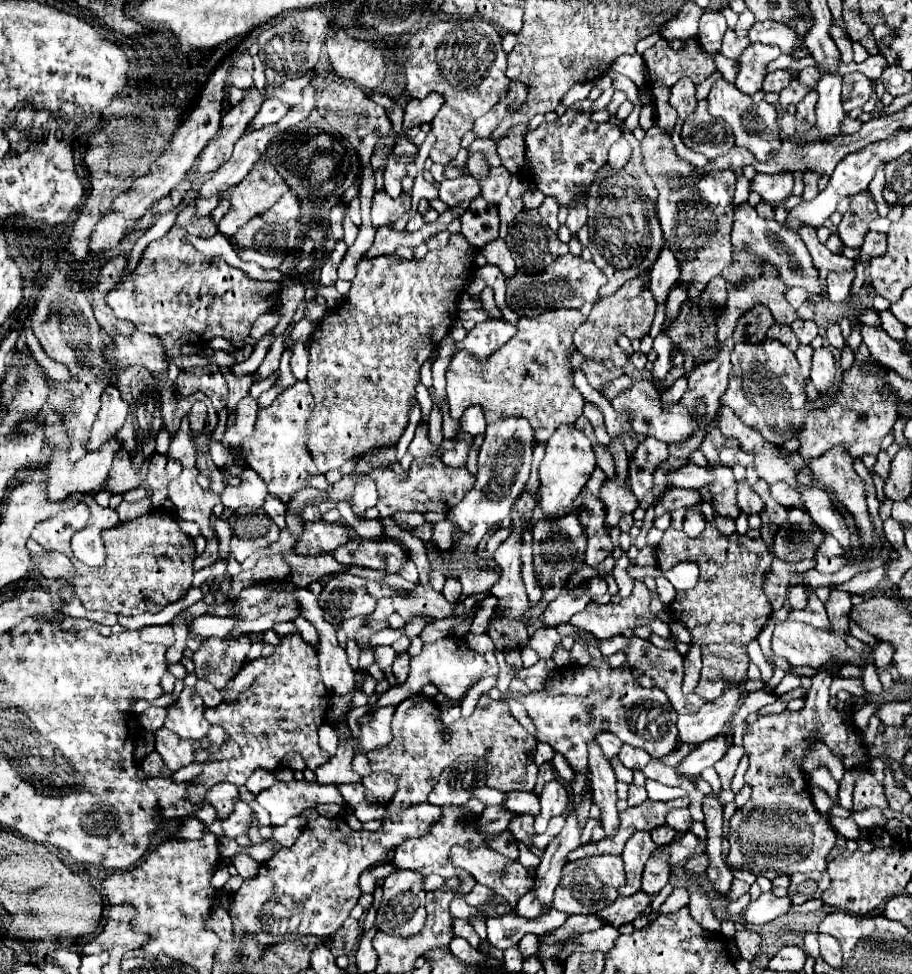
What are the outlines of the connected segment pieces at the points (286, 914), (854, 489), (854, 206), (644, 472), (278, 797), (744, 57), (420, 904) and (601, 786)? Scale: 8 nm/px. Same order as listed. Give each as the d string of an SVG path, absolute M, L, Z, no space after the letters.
M428 802L398 812L376 832L354 832L342 816L316 818L304 826L294 846L280 848L272 860L260 866L256 878L244 880L242 888L230 896L234 938L252 934L260 946L270 946L278 940L296 940L302 936L324 938L334 934L362 894L358 888L360 872L366 866L386 862L392 848L404 840L424 836L434 820L440 818L442 808Z
M834 446L824 452L818 460L810 462L810 470L824 484L826 490L834 492L836 498L850 510L856 518L856 526L864 536L864 544L872 542L872 522L866 506L864 482L854 472L854 457L844 448Z
M858 192L858 196L850 196L850 210L842 216L838 224L838 236L846 246L862 246L864 236L868 232L868 224L876 218L876 204L868 192Z
M646 438L644 442L638 444L628 472L630 472L630 488L634 496L640 500L650 488L652 488L652 478L658 468L668 458L668 444L662 444L660 440Z
M278 782L272 788L262 790L256 802L264 806L270 814L272 826L282 826L288 818L300 816L320 804L344 804L338 788L332 784L308 784L308 782Z
M752 42L738 58L738 76L736 86L746 94L756 94L762 90L762 80L766 76L766 66L780 56L778 46L768 46L760 42Z
M398 870L384 880L384 896L378 908L378 916L376 916L378 930L400 934L400 936L412 936L420 932L426 920L426 908L424 908L426 890L422 888L422 882L424 882L424 876L410 870Z
M596 740L590 742L588 752L590 752L588 780L592 786L592 802L602 810L602 826L604 826L606 834L610 836L618 826L616 776L614 776L614 770L610 766L610 762L606 760L606 756L602 754L602 748Z

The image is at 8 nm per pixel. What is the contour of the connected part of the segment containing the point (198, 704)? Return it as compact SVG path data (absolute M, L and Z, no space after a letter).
M184 688L180 692L180 698L168 710L164 726L190 740L200 740L208 734L210 724L206 724L204 718L204 702L194 688Z

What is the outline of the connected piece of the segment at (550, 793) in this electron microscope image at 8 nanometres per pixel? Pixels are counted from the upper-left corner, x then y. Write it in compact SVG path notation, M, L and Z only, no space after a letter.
M552 780L552 782L544 784L544 790L540 792L538 798L540 798L540 814L534 820L534 830L538 834L542 834L542 832L546 832L546 826L548 826L550 818L560 816L560 814L566 812L568 792L558 780Z

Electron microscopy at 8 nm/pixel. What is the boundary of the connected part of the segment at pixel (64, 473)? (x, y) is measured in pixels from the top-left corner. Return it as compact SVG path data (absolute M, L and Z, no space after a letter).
M116 440L106 442L94 452L84 454L78 462L58 460L48 466L47 496L53 502L66 499L72 492L94 492L100 490L110 472L112 454L120 448Z

